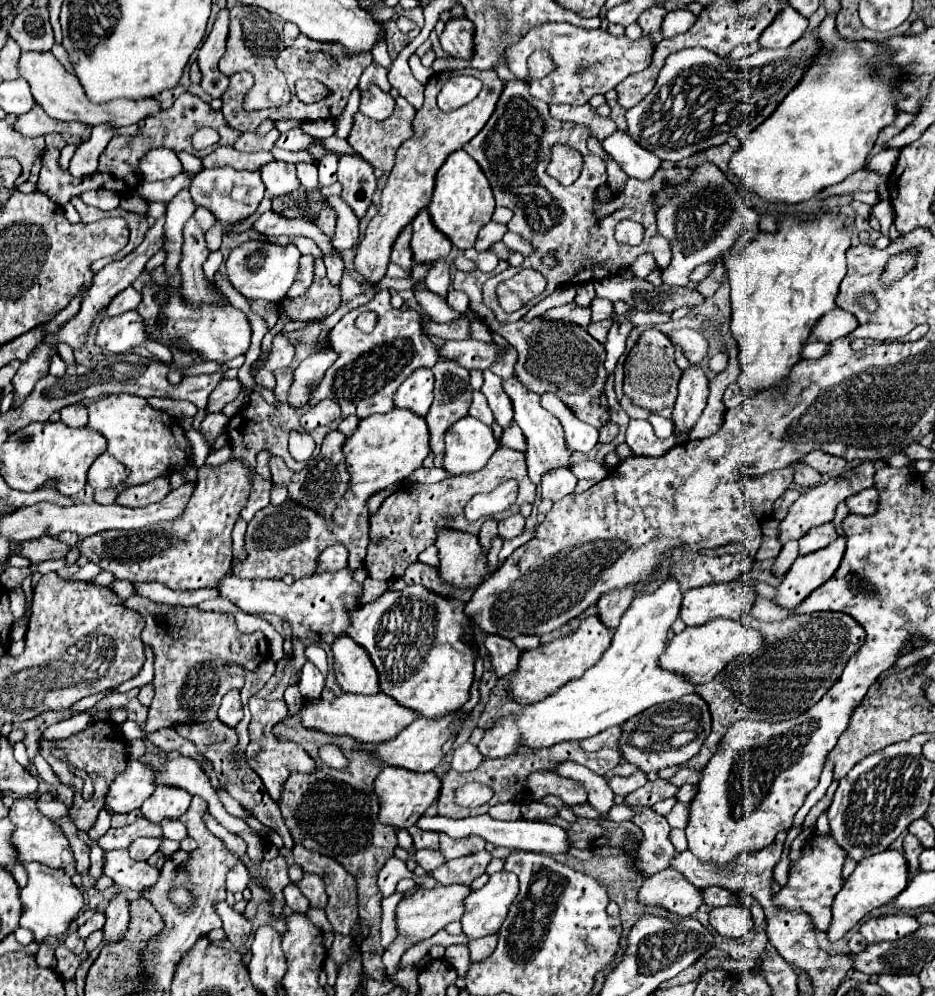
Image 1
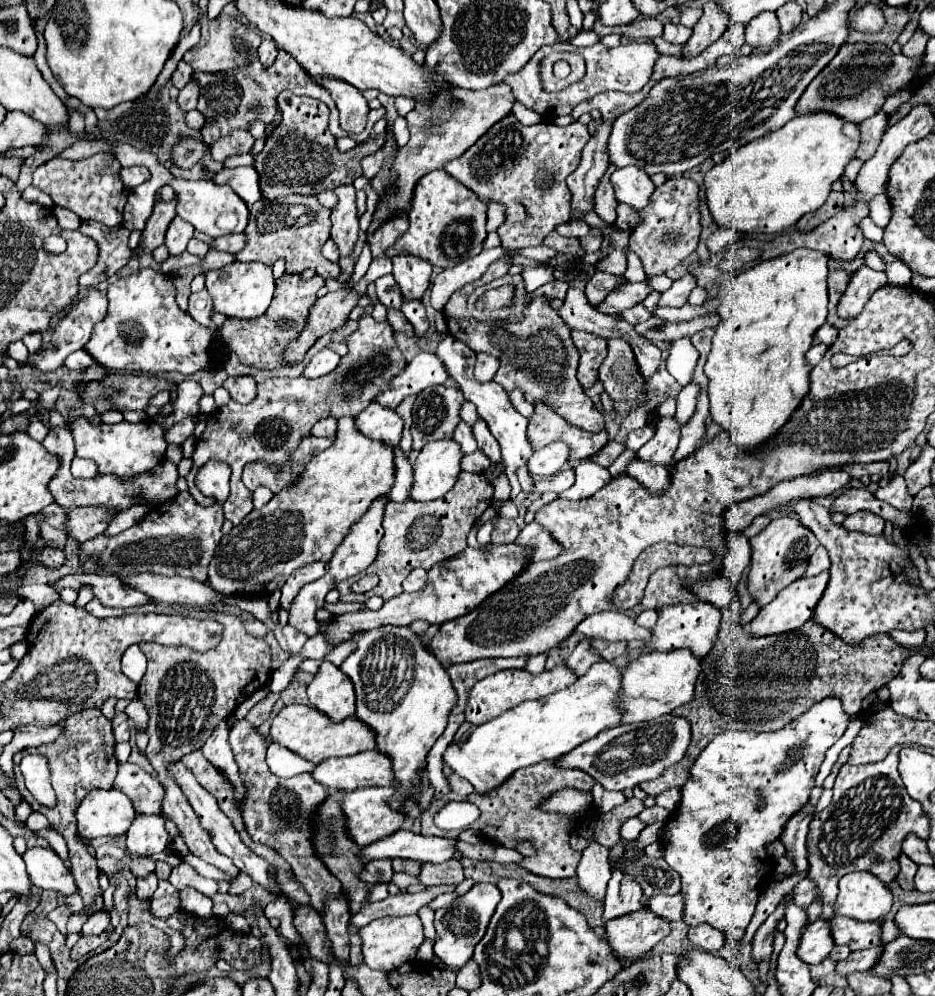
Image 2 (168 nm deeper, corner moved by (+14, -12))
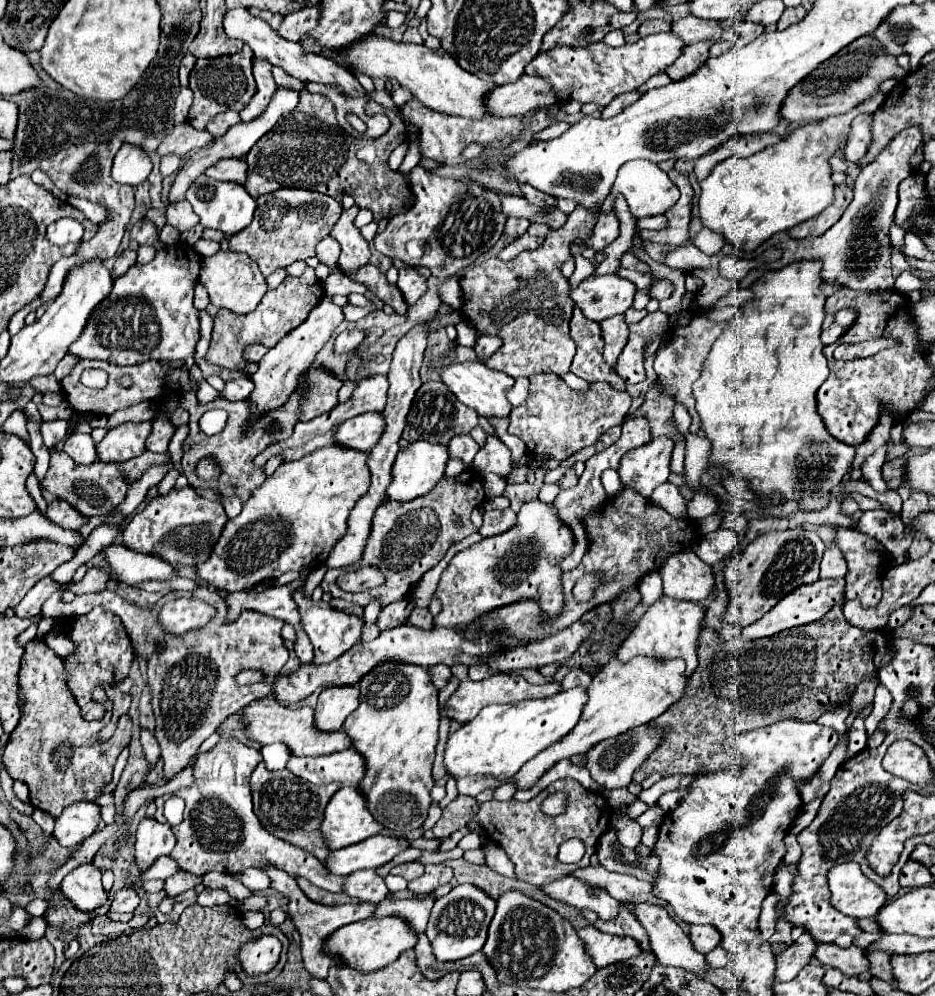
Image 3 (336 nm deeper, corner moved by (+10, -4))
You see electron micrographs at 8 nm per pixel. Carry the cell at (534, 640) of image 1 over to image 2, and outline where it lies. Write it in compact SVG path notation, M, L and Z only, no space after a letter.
M538 654L528 658L526 663L526 670L532 674L538 674L545 669L546 656L545 654Z

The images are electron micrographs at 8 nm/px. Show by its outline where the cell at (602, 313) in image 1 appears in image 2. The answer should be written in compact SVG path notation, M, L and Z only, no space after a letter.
M572 331L574 345L580 351L580 367L578 367L578 381L582 387L590 387L598 379L598 367L608 353L606 339L586 333L586 331Z

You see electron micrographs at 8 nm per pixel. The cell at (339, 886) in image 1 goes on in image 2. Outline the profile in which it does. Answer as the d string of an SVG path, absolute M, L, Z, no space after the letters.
M246 719L236 721L230 729L230 745L234 751L234 759L240 767L240 779L246 785L246 797L242 801L242 817L246 821L246 829L256 843L264 843L280 853L292 867L294 877L302 883L306 893L310 895L310 905L324 913L326 897L340 897L340 881L314 857L314 849L310 849L310 815L314 809L328 797L326 787L310 777L312 773L302 773L290 779L282 779L274 775L266 765L266 749L268 739Z

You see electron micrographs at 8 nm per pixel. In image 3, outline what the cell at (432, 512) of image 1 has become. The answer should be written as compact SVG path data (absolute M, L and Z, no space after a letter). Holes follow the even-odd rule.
M464 471L458 477L442 477L430 493L426 493L410 503L382 501L382 505L374 513L370 537L368 537L368 543L364 547L364 553L362 553L362 559L358 565L360 567L370 565L370 567L380 569L380 573L386 577L386 581L376 589L346 595L336 585L336 579L342 575L342 569L328 569L320 587L326 593L330 593L332 597L354 601L362 607L366 607L372 601L380 601L380 605L386 607L390 603L410 597L412 587L422 579L422 575L428 569L432 569L446 555L446 551L454 543L476 533L476 527L470 521L470 513L474 507L482 505L482 501L484 501L482 479L474 471ZM456 517L460 517L464 523L456 525Z

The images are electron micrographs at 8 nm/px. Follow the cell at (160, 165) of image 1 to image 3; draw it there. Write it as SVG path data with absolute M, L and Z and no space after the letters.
M124 143L114 157L112 177L118 183L132 185L132 187L140 185L142 181L146 181L150 171L152 171L152 161L148 153L138 145Z

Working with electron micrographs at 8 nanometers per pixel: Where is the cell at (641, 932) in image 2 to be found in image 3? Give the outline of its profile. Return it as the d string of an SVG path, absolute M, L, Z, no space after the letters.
M592 925L578 931L578 937L590 955L592 963L602 969L606 965L626 961L630 957L638 955L638 945L634 945L634 939L630 937L610 937L608 933L602 933L594 929Z

